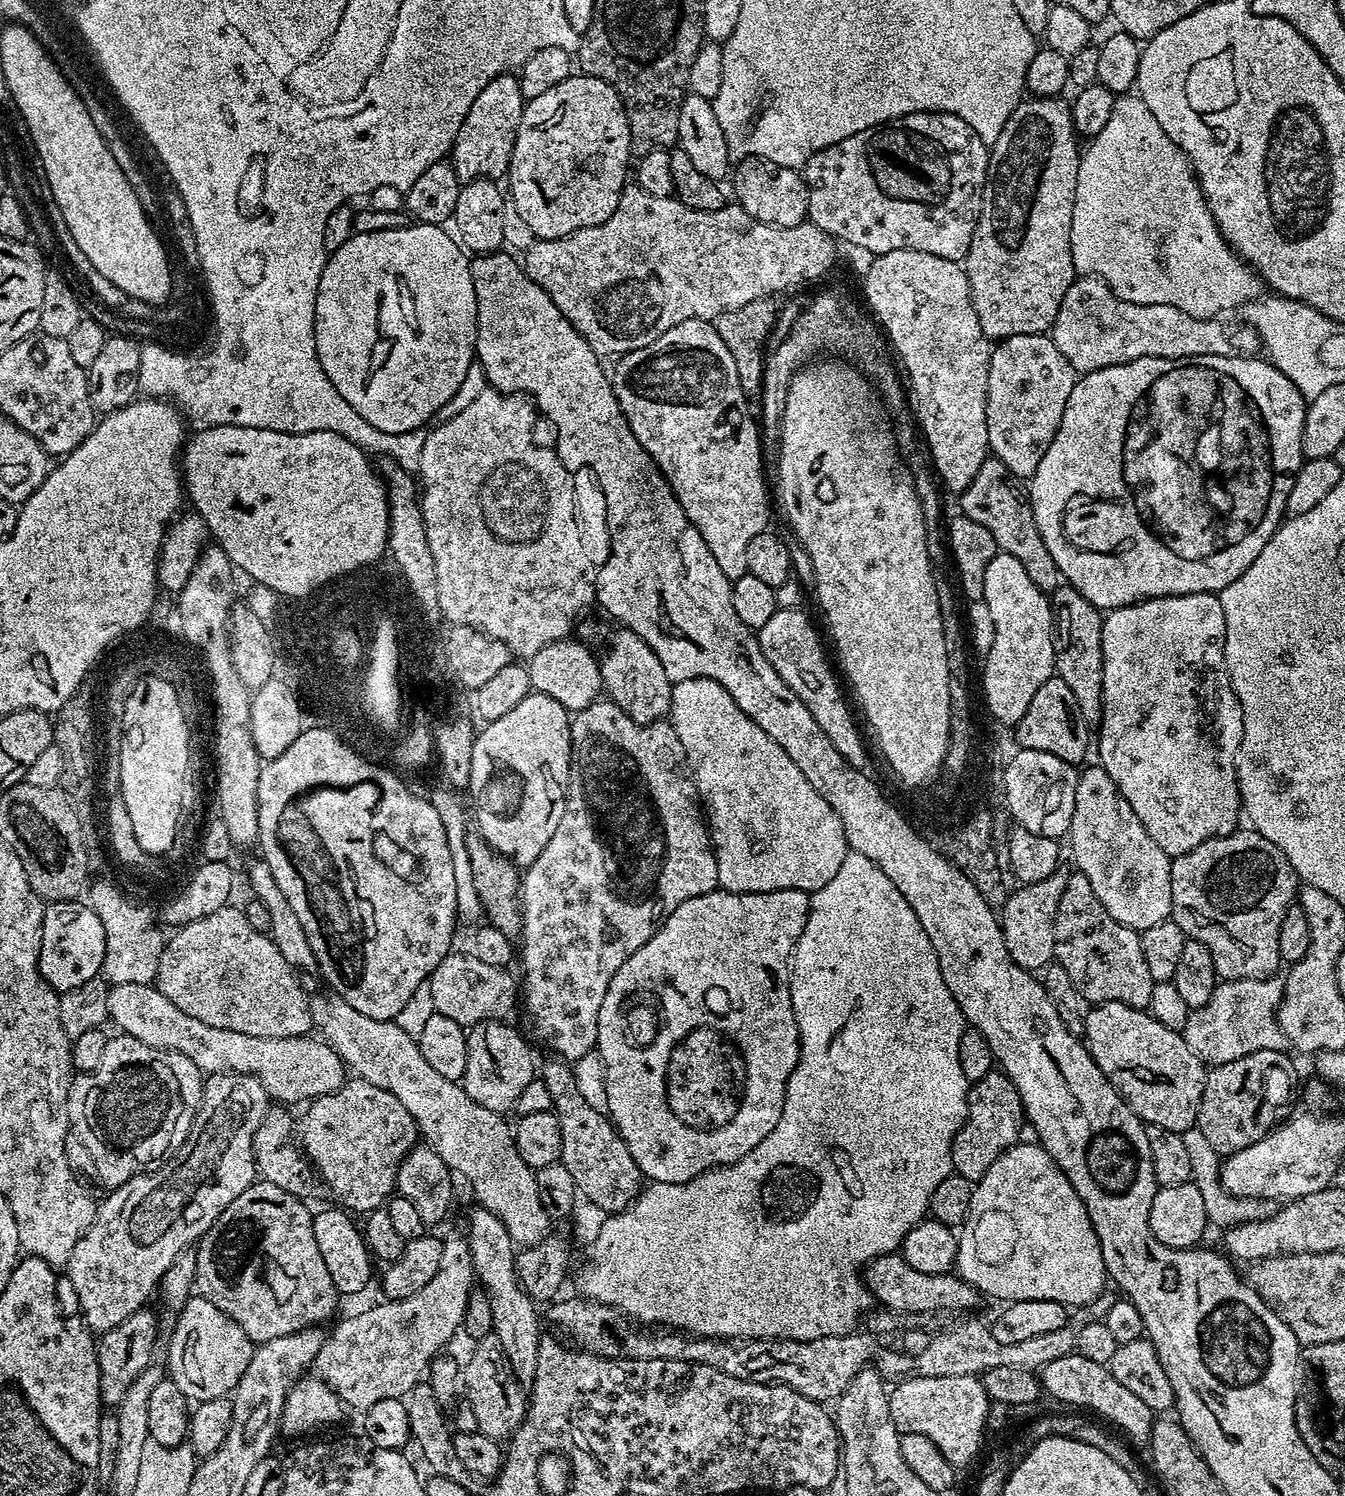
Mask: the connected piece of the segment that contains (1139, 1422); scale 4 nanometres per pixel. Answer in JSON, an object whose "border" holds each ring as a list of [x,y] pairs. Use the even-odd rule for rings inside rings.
{"border":[[[1069,1354],[1047,1364],[1042,1370],[1042,1386],[1047,1395],[1049,1392],[1062,1403],[1077,1404],[1080,1408],[1089,1408],[1090,1411],[1097,1412],[1101,1416],[1101,1418],[1099,1417],[1101,1421],[1109,1420],[1110,1423],[1117,1424],[1126,1435],[1133,1436],[1138,1443],[1144,1445],[1149,1443],[1154,1423],[1152,1408],[1146,1406],[1146,1402],[1142,1402],[1142,1398],[1138,1398],[1133,1392],[1126,1390],[1126,1386],[1119,1384],[1118,1378],[1114,1378],[1114,1374],[1110,1374],[1105,1365],[1090,1362],[1090,1358],[1082,1358],[1079,1354]]]}

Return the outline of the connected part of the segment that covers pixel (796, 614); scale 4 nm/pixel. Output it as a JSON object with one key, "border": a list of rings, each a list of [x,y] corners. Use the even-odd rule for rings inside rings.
{"border":[[[777,608],[770,622],[766,622],[766,626],[758,630],[760,646],[767,651],[768,661],[772,663],[774,670],[778,670],[786,686],[790,686],[790,690],[794,690],[794,694],[802,698],[810,714],[814,714],[814,722],[822,726],[826,738],[834,742],[838,754],[842,754],[844,761],[853,768],[867,769],[868,752],[864,749],[864,740],[860,737],[855,722],[852,721],[852,712],[848,709],[843,694],[840,693],[840,684],[836,681],[827,658],[824,657],[820,636],[805,612],[799,608]]]}

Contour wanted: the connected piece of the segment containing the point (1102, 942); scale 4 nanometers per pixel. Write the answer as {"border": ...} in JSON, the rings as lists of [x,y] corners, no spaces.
{"border":[[[1078,870],[1069,875],[1066,890],[1062,890],[1062,902],[1058,902],[1054,960],[1066,970],[1070,982],[1074,982],[1080,997],[1089,1005],[1099,1006],[1113,1000],[1131,1008],[1147,1009],[1154,982],[1142,952],[1140,932],[1114,919],[1106,906],[1098,902],[1090,878]]]}

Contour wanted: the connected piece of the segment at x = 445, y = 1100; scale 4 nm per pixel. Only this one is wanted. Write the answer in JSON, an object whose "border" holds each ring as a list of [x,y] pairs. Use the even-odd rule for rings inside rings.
{"border":[[[329,991],[328,996],[315,996],[309,999],[310,1014],[312,1015],[312,1027],[327,1043],[332,1045],[332,1049],[344,1060],[349,1069],[352,1068],[357,1077],[368,1080],[374,1086],[394,1094],[402,1106],[414,1118],[419,1135],[427,1147],[433,1148],[446,1162],[446,1166],[453,1173],[465,1176],[472,1183],[472,1188],[476,1191],[476,1196],[483,1207],[489,1208],[496,1217],[506,1226],[510,1234],[513,1245],[527,1246],[536,1244],[544,1239],[549,1231],[549,1213],[544,1211],[542,1202],[538,1198],[538,1182],[536,1173],[528,1167],[516,1149],[516,1137],[510,1124],[507,1124],[505,1117],[499,1112],[486,1110],[486,1106],[478,1106],[474,1098],[466,1094],[466,1090],[457,1081],[450,1078],[442,1078],[442,1074],[434,1072],[422,1058],[419,1043],[410,1034],[406,1034],[395,1020],[375,1020],[366,1018],[366,1014],[358,1014],[354,1006],[350,1006],[337,992]]]}

